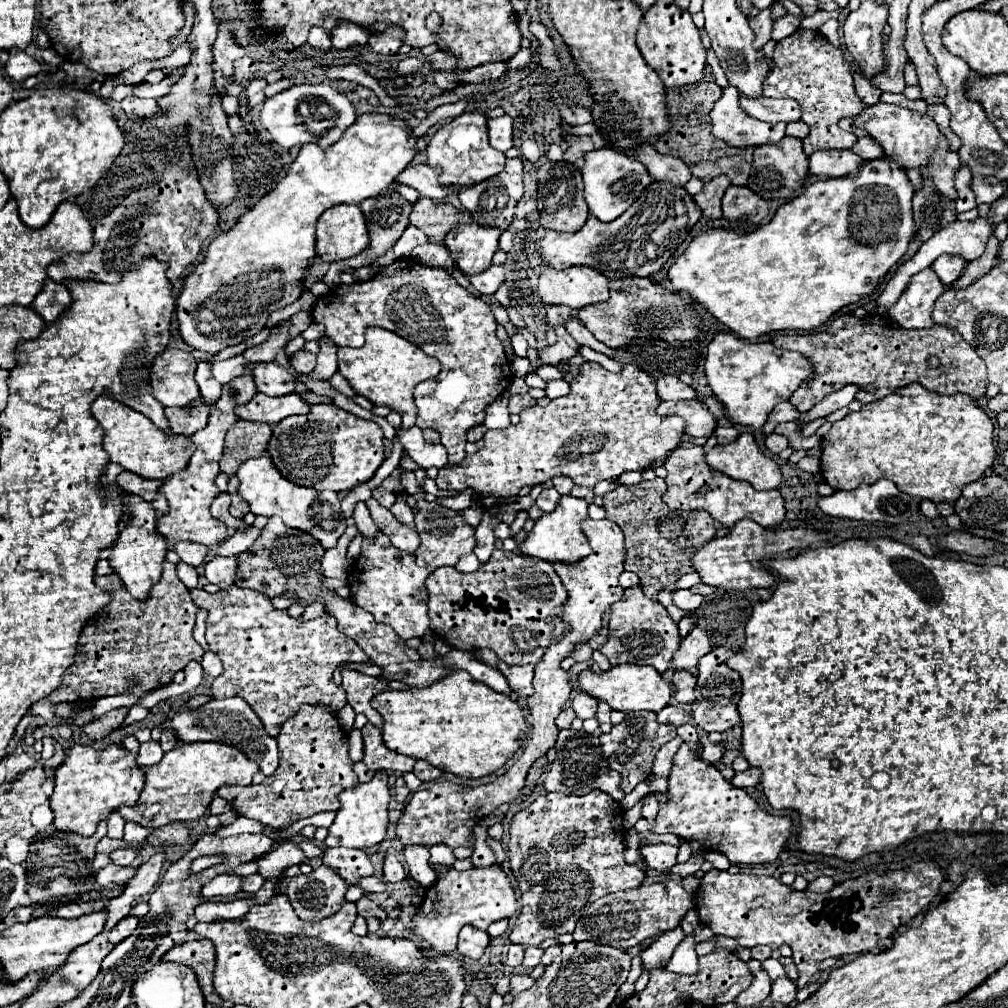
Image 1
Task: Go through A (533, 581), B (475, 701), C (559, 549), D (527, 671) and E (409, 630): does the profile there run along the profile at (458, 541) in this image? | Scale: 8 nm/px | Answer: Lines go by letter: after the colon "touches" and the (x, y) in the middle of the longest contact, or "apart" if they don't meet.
A: touches (444, 566)
B: apart
C: apart
D: apart
E: touches (422, 565)

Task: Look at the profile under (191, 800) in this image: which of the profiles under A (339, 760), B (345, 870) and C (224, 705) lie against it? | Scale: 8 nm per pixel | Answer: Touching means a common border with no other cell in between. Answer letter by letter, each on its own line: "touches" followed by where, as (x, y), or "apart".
A: touches (232, 784)
B: apart
C: touches (247, 756)

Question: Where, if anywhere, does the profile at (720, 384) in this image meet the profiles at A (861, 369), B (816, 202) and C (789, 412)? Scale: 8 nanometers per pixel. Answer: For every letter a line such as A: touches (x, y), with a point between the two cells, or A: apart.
A: touches (803, 356)
B: touches (741, 337)
C: touches (771, 411)

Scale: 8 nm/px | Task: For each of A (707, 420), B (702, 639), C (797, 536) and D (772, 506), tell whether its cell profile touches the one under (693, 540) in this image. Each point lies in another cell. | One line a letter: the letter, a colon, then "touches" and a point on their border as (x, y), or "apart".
A: apart
B: apart
C: touches (696, 550)
D: touches (685, 509)

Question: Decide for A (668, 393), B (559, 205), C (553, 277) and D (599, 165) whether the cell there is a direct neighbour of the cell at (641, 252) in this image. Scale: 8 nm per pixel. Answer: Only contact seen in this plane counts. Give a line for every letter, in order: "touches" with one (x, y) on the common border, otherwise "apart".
A: apart
B: touches (570, 231)
C: touches (577, 265)
D: touches (624, 210)

